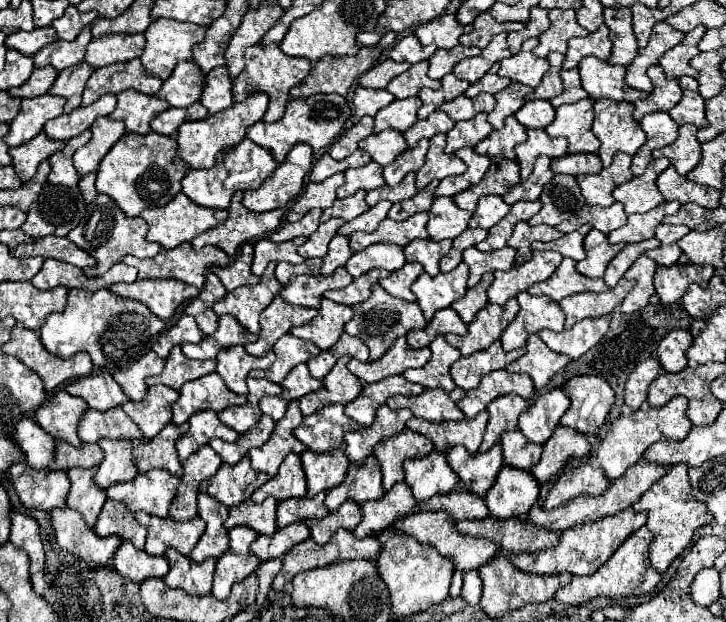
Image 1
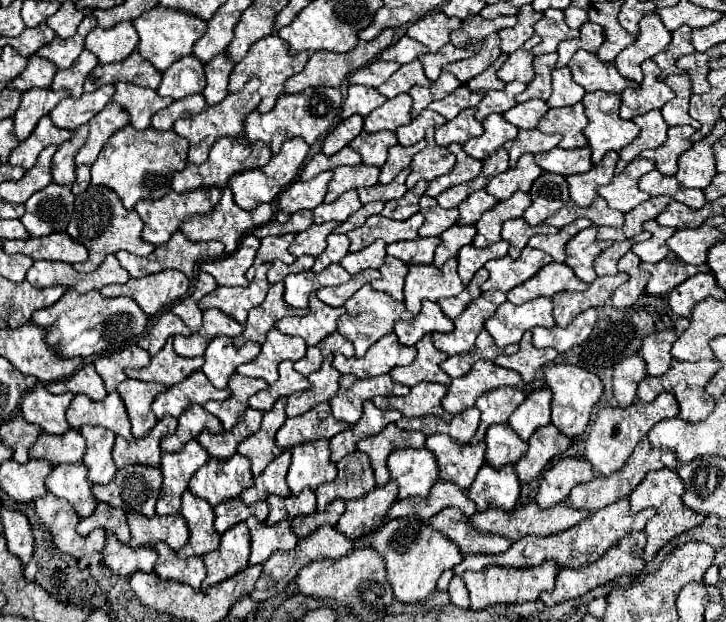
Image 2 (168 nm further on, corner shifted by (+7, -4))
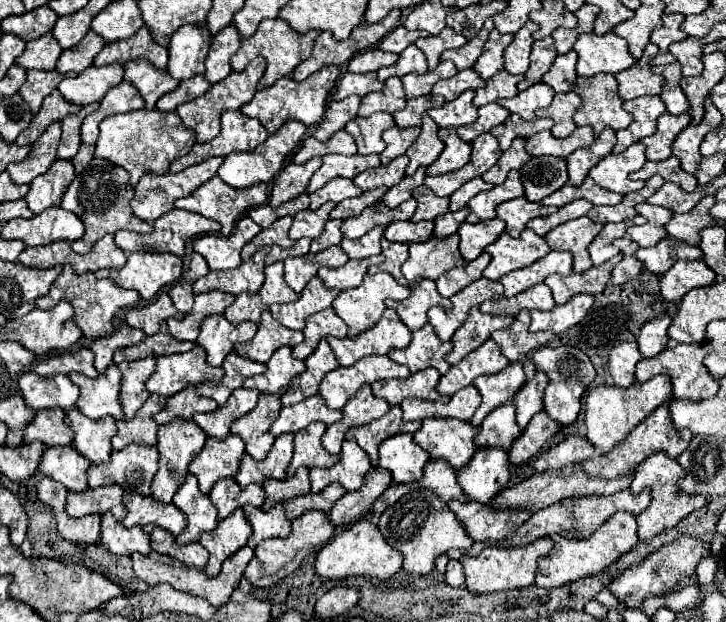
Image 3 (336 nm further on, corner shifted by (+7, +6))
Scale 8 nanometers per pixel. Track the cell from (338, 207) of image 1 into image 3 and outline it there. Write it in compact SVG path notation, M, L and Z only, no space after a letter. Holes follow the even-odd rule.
M335 178L333 182L327 182L321 190L309 194L311 196L311 210L319 210L325 202L343 202L345 198L355 198L361 196L363 192L353 184L353 180L347 178Z

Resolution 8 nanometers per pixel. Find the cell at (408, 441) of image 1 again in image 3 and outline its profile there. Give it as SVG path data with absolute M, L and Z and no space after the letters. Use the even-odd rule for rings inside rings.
M391 406L391 410L379 418L373 420L371 424L359 426L359 428L351 428L347 432L347 438L357 440L357 444L367 452L373 468L379 466L379 444L391 436L399 433L415 433L421 428L421 421L405 422L401 420L401 408L399 406Z

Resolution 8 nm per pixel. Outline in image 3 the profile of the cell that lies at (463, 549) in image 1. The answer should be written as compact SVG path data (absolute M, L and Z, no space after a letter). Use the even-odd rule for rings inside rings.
M451 500L447 506L475 542L505 540L531 516L525 514L525 510L489 510L489 506L475 500Z

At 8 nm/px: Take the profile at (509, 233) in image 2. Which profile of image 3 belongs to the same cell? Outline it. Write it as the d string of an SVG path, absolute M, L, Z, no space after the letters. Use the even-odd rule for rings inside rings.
M517 198L517 200L509 200L503 202L501 206L497 206L497 218L501 218L507 224L507 234L517 238L529 220L539 218L539 216L549 216L555 214L557 208L553 206L543 206L541 202L529 202L527 198Z

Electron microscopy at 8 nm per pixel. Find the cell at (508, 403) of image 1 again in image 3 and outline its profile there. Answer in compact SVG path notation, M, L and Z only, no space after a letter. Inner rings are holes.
M521 362L509 364L505 370L501 370L495 376L477 376L473 380L473 386L479 390L483 402L473 414L471 424L481 426L483 418L501 404L507 404L517 394L517 390L521 390L523 384L525 384L525 374Z

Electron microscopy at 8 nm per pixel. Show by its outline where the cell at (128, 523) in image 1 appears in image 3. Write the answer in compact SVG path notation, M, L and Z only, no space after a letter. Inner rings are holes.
M119 486L87 488L83 494L69 492L67 512L71 518L83 518L89 514L111 512L121 522L127 514L127 508L121 498L123 498L123 490Z

